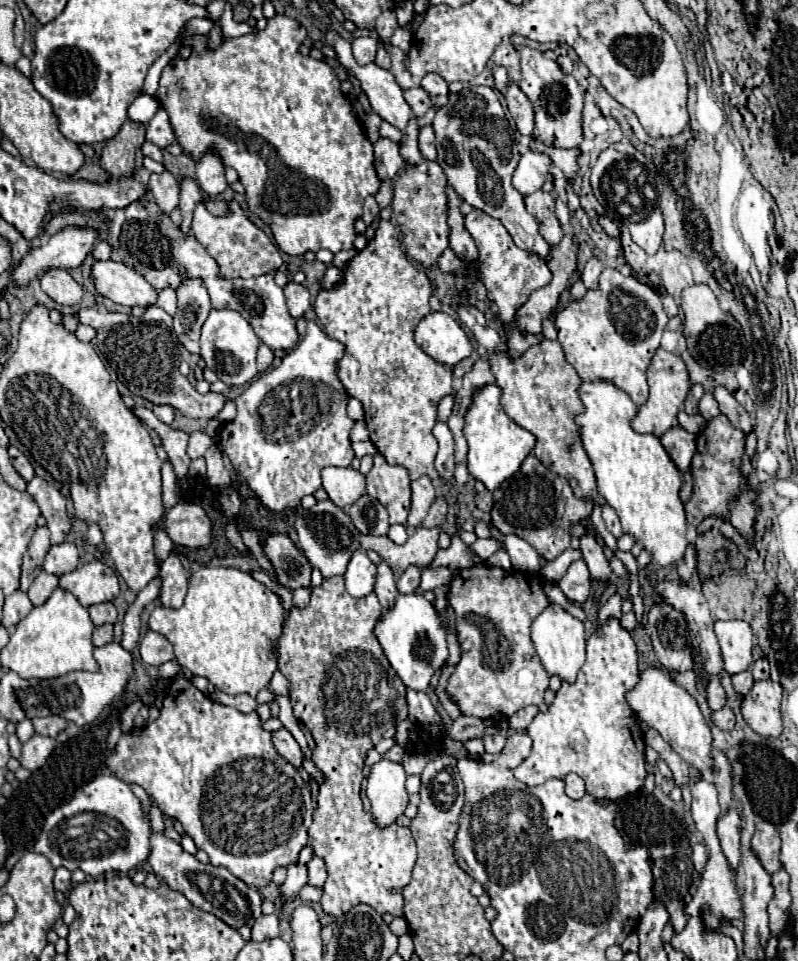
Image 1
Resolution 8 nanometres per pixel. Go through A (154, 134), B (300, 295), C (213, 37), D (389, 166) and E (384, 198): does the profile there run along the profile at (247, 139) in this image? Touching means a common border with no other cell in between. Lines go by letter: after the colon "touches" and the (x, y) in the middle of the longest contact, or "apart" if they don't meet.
A: touches (170, 122)
B: apart
C: touches (208, 47)
D: touches (374, 163)
E: touches (378, 188)

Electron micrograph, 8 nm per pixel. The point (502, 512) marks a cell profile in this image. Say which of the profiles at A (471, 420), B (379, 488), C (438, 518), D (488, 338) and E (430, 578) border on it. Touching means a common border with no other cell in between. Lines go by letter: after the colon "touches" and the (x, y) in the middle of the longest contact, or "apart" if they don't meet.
A: touches (513, 473)
B: apart
C: apart
D: touches (561, 476)
E: apart

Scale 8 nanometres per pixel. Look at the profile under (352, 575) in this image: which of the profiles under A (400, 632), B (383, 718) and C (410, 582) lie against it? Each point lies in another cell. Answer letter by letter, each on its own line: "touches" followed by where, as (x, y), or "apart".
A: apart
B: touches (350, 593)
C: apart

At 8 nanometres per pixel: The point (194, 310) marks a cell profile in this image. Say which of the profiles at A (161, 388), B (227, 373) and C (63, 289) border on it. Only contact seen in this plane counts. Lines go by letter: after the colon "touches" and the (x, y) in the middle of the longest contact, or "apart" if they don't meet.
A: touches (176, 336)
B: touches (201, 329)
C: apart

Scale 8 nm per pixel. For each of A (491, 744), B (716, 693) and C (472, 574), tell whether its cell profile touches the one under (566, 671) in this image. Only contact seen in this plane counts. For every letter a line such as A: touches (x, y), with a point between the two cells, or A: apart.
A: apart
B: apart
C: touches (533, 643)

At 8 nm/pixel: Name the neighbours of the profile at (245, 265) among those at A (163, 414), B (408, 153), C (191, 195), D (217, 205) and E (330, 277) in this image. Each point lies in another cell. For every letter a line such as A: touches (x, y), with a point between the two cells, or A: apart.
A: apart
B: apart
C: touches (192, 217)
D: touches (213, 213)
E: apart

